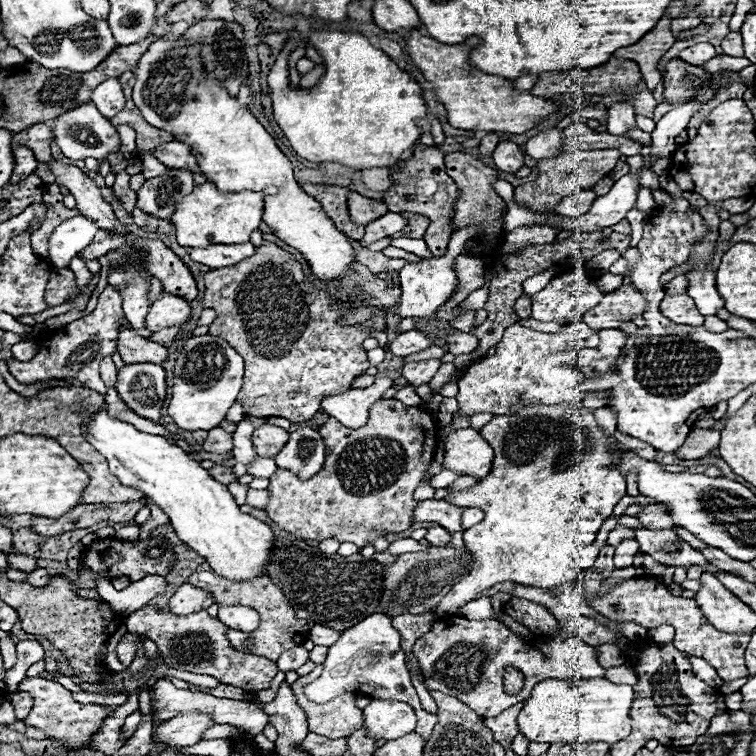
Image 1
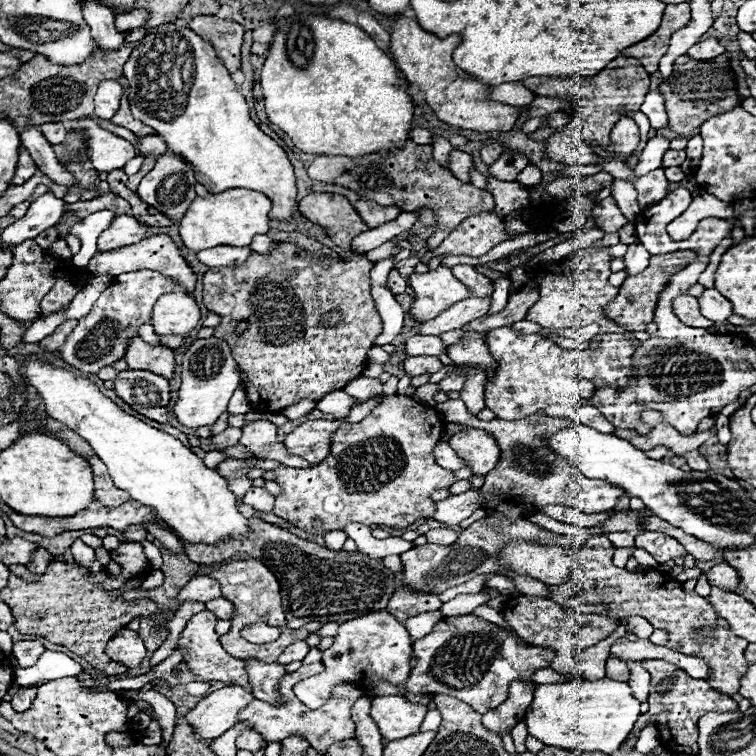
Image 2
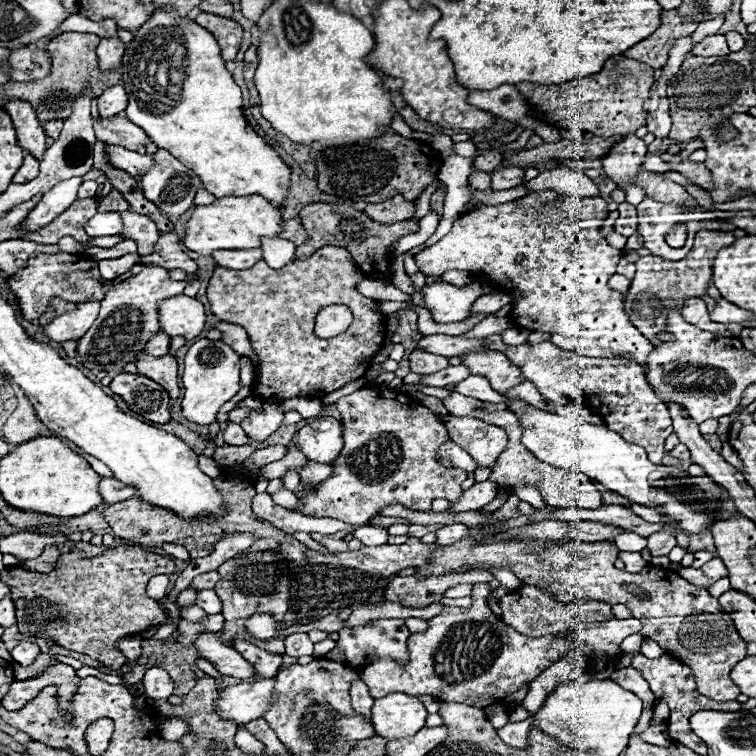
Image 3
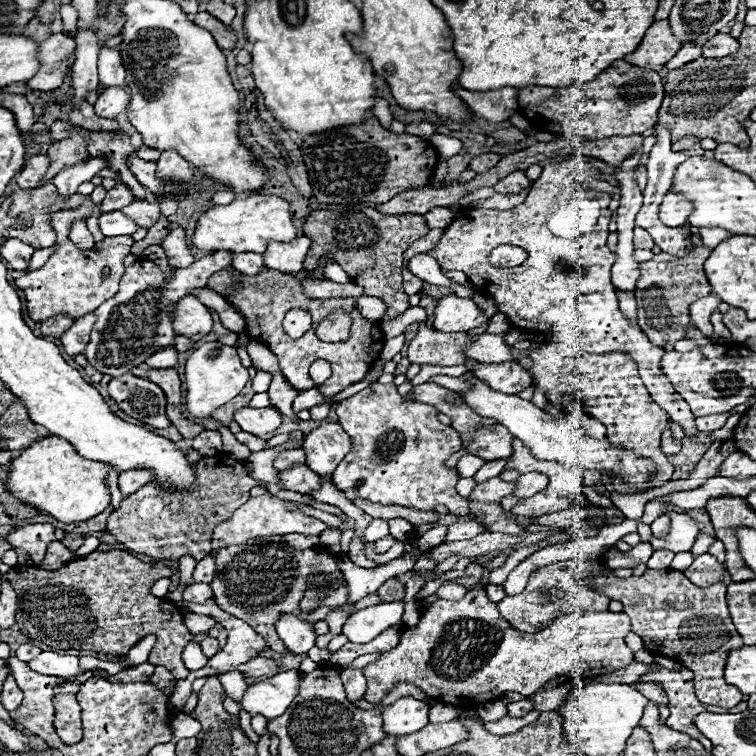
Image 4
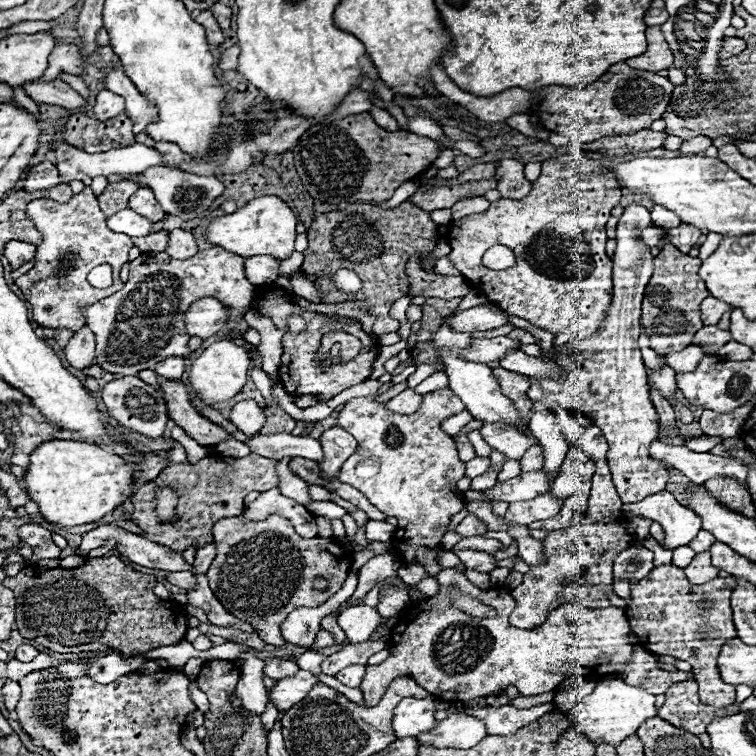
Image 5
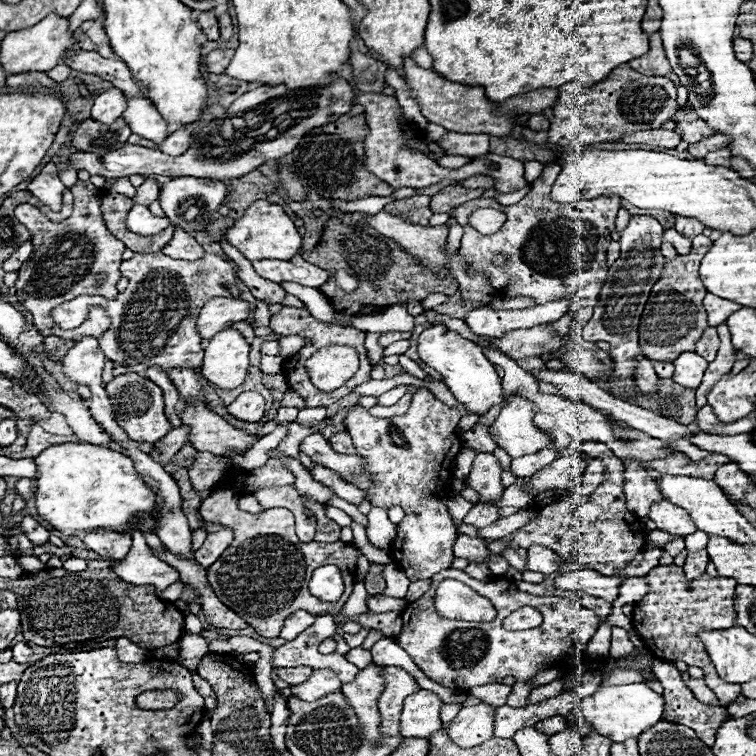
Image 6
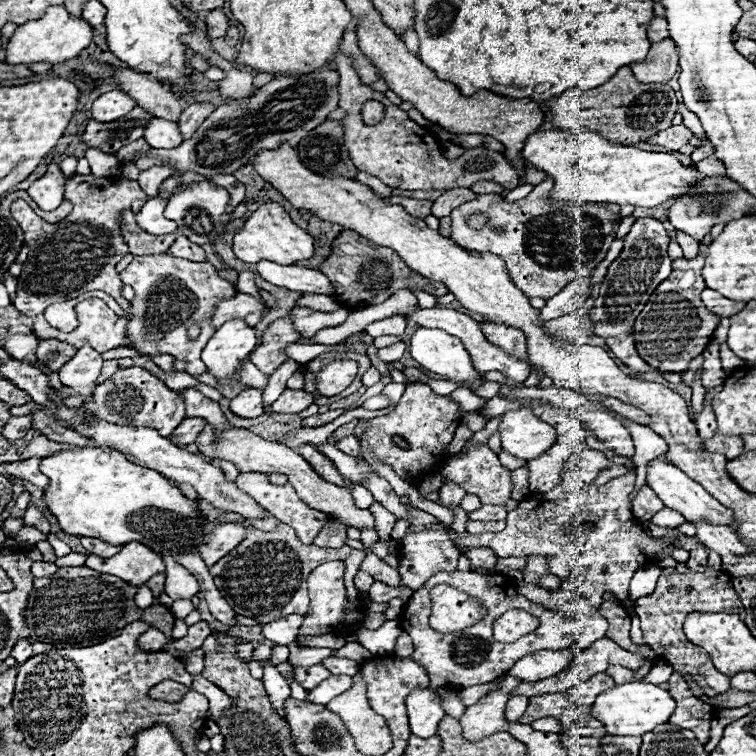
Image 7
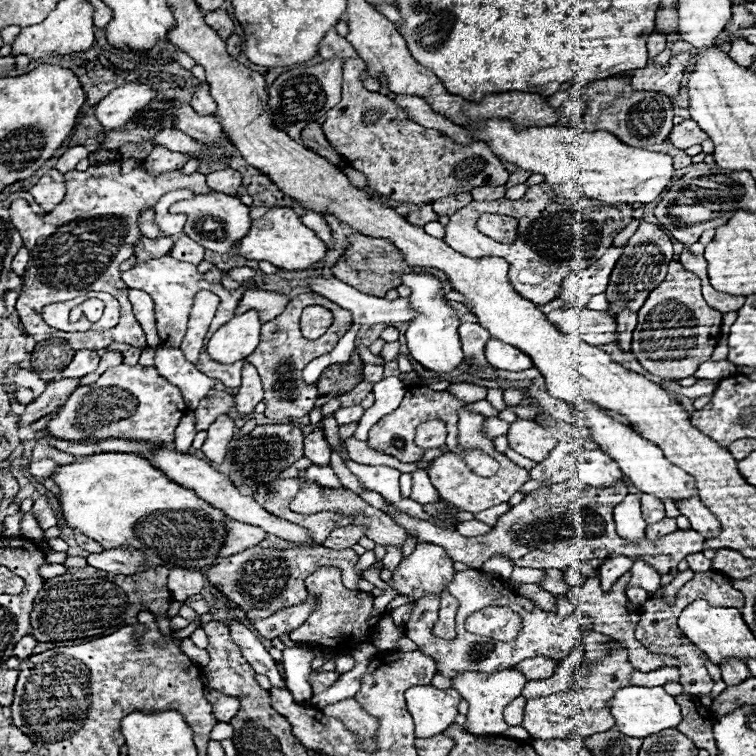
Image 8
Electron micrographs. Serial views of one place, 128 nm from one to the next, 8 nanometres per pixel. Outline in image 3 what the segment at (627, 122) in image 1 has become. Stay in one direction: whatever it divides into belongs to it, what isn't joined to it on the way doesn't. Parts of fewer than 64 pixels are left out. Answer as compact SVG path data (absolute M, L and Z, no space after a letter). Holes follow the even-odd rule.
M622 134L620 142L610 148L606 158L602 158L604 172L616 182L630 186L630 178L642 166L642 158L646 156L646 144L636 134Z

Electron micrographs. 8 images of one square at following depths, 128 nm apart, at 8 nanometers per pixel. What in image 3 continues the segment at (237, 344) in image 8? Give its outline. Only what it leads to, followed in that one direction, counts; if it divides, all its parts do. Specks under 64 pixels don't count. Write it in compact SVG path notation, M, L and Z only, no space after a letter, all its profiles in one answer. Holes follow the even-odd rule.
M200 338L194 342L184 358L184 394L182 394L182 414L194 424L212 424L222 404L226 404L240 390L240 356L220 340Z

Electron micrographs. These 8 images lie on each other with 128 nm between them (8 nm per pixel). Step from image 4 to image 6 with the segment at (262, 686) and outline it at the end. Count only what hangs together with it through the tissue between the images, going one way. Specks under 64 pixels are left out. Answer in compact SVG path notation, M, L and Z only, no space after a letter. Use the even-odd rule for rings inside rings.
M352 648L348 654L346 654L346 660L354 662L358 668L366 668L368 664L372 664L372 656L370 656L370 650L364 650L364 648ZM314 670L314 674L310 674L310 678L306 682L302 682L302 686L290 686L292 696L304 700L304 702L314 702L316 698L332 692L332 690L340 690L342 682L338 680L334 670Z

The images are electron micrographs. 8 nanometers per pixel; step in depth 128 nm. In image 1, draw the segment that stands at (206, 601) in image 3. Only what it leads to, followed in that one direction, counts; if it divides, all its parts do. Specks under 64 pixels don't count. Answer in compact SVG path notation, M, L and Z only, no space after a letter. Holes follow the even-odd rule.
M222 606L218 610L218 618L232 630L240 630L240 632L254 632L258 628L258 612L250 610L246 606Z

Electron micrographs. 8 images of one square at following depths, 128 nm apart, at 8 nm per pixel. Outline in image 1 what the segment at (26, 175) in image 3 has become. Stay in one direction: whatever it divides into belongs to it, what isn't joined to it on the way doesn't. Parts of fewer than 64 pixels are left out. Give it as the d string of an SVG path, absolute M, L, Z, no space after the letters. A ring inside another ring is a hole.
M14 146L12 154L14 154L14 172L12 172L10 184L18 184L18 182L26 180L36 170L38 162L34 158L34 152L26 146Z

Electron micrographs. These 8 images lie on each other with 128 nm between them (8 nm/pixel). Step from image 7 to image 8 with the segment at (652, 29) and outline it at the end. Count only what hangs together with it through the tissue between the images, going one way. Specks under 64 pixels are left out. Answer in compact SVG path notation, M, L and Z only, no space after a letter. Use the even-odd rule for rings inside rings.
M654 30L654 32L650 34L650 40L648 40L648 56L650 56L650 58L656 58L664 48L666 48L666 38L664 38L664 34L662 34L660 30Z

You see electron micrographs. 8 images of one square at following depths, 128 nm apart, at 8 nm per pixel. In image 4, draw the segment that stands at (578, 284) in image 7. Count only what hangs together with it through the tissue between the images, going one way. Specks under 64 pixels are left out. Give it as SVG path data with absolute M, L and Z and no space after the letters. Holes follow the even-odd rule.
M444 294L436 300L434 328L440 332L470 332L484 324L488 318L478 310L472 298L460 298L456 294Z

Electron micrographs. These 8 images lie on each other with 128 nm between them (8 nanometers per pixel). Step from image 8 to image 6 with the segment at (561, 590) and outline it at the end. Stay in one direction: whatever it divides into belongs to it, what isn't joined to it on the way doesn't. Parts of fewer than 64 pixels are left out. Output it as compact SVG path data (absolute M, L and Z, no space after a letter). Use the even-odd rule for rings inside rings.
M506 546L506 548L502 550L502 556L510 562L510 566L518 568L520 572L526 570L526 550L518 550L518 548Z

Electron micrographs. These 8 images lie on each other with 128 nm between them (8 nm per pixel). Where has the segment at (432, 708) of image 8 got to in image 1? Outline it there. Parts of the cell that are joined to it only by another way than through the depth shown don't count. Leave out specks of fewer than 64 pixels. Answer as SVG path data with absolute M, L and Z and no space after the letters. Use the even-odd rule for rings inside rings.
M372 700L364 710L364 728L370 738L376 740L396 740L404 734L414 732L416 714L412 706L404 702Z

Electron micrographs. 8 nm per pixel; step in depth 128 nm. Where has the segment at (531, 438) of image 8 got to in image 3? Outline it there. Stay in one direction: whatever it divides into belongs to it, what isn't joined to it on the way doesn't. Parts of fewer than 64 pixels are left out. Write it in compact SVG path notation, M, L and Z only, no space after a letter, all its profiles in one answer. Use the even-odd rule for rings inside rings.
M476 350L474 354L462 354L460 360L464 366L468 366L470 374L488 378L492 388L500 394L522 382L518 366L514 366L502 352ZM446 416L444 424L450 438L460 444L482 468L492 468L506 448L508 436L498 426L477 418L456 416Z

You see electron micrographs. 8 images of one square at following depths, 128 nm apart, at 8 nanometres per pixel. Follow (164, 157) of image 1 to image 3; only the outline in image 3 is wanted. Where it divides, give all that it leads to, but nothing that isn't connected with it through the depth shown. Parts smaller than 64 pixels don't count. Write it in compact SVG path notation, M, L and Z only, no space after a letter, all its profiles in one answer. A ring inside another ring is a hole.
M124 118L94 122L94 132L98 140L106 144L120 144L126 146L128 150L138 150L140 146L146 146L150 142L148 134L142 128L134 126Z

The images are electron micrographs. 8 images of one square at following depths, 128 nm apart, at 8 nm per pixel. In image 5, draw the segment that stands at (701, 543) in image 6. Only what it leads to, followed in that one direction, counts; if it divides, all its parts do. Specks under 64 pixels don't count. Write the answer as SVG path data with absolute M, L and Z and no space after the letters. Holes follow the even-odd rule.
M700 530L698 536L688 544L694 552L702 552L702 550L708 550L712 544L714 544L714 536L708 532L708 530Z

